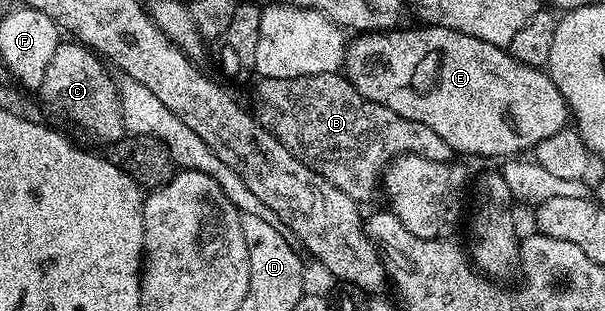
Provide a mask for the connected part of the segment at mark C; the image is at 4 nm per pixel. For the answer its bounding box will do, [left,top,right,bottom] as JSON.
[37,42,127,145]

